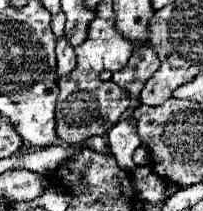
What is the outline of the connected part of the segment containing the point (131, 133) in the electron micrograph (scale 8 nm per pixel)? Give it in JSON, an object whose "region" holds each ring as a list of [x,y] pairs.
{"region":[[[125,118],[121,122],[117,122],[111,132],[107,134],[107,140],[109,140],[109,148],[115,156],[115,160],[119,162],[119,166],[127,172],[131,172],[135,168],[135,162],[131,160],[135,148],[141,146],[141,138],[137,134],[137,128],[133,124],[133,120]]]}

